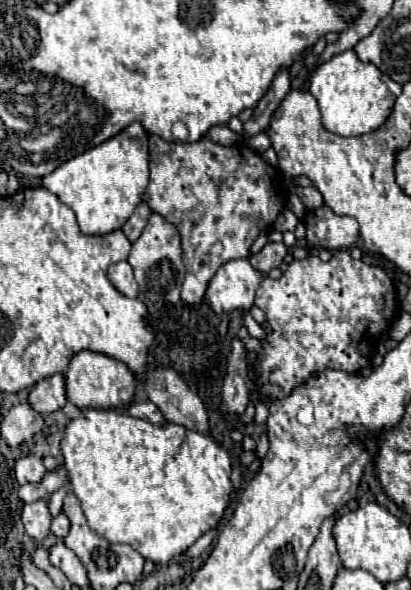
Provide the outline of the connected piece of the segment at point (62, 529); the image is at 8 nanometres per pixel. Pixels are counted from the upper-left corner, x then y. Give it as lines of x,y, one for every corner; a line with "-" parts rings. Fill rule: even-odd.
60,512
60,514
52,520
50,532
52,532
52,534
56,534
58,538
64,538
64,536
68,534
68,530
70,530
70,520
68,520
68,516
66,516
64,512

